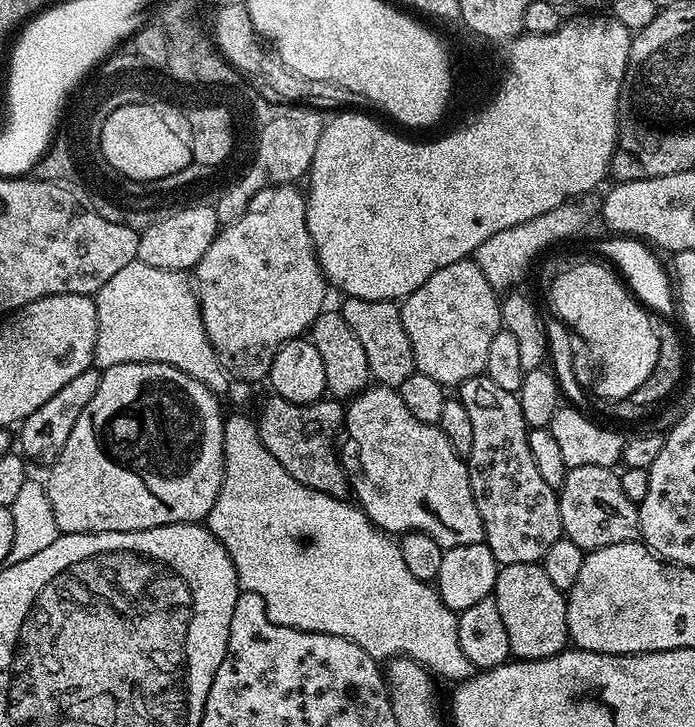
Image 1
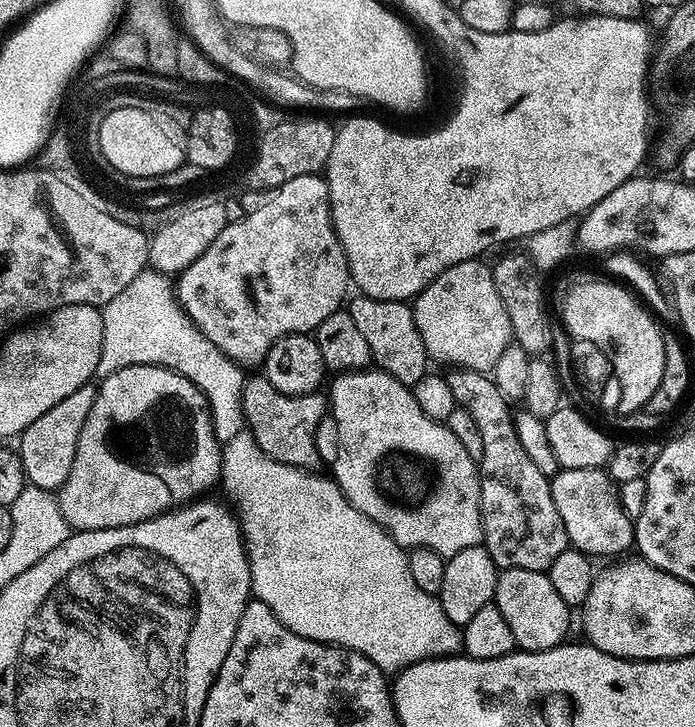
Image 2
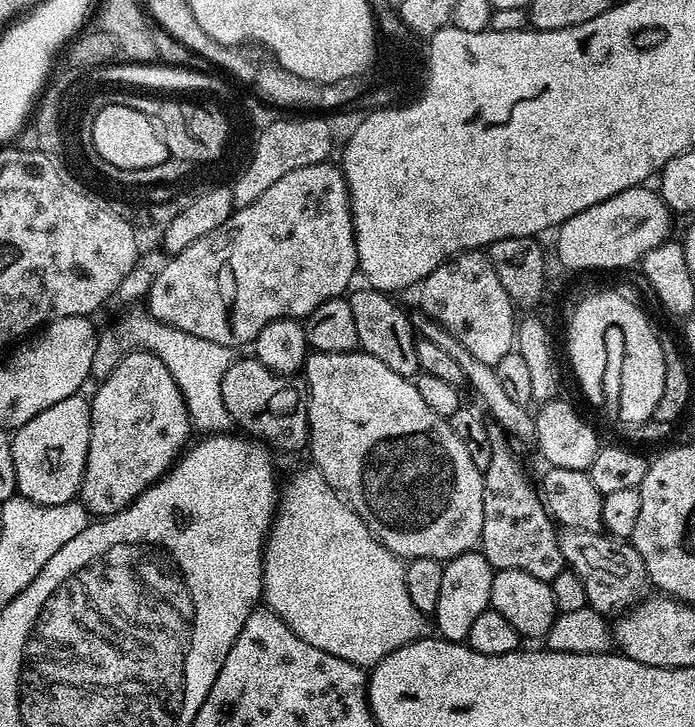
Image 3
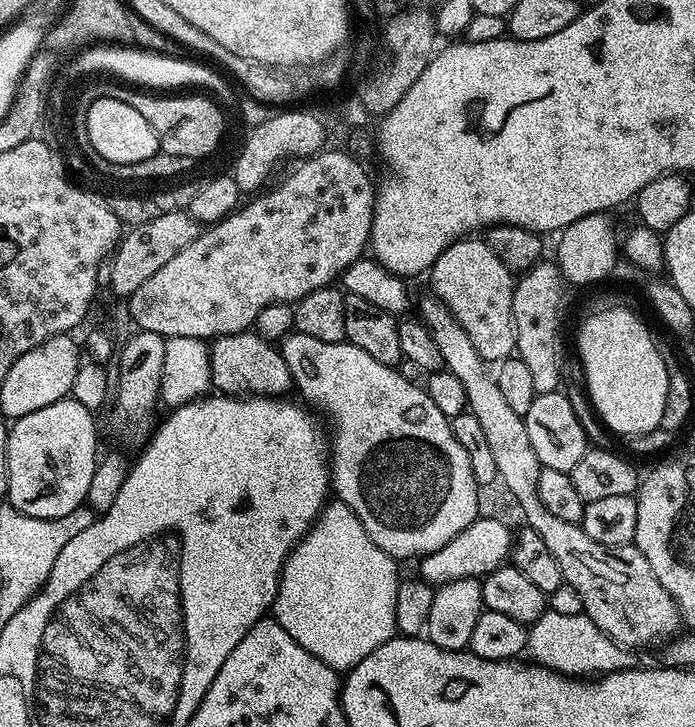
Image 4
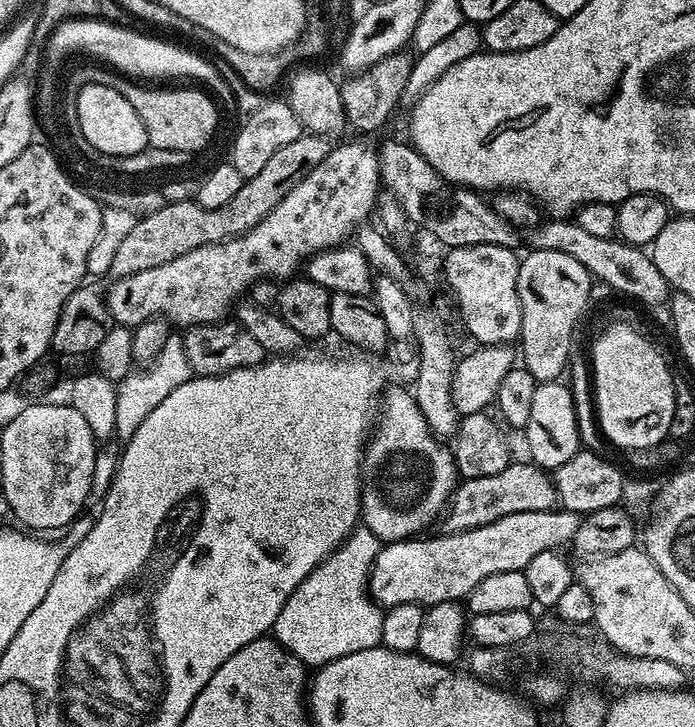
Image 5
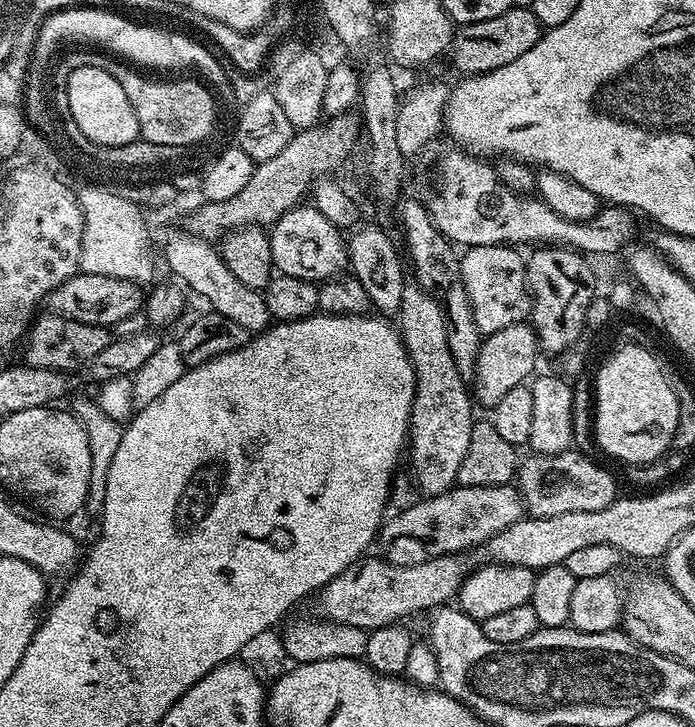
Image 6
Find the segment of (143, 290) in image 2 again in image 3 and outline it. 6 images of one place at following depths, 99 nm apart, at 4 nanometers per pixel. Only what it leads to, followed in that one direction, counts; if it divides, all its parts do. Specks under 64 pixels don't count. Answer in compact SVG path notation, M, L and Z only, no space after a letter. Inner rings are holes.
M147 311L128 312L113 328L108 328L105 332L103 329L99 333L94 350L92 376L109 376L124 356L138 351L153 352L158 358L162 358L162 362L166 362L166 370L170 370L174 382L178 382L178 390L182 390L188 418L197 433L224 434L233 427L226 402L222 402L222 378L232 365L233 348L222 346L218 342L206 342L206 338L198 338L194 334L186 334L174 326L162 323Z

